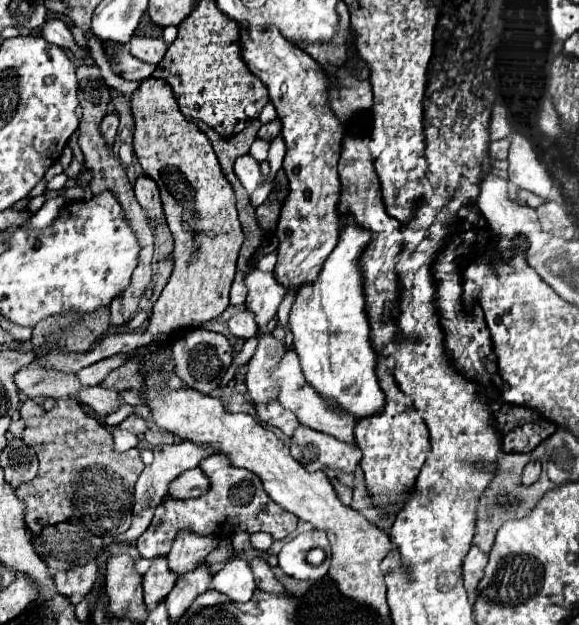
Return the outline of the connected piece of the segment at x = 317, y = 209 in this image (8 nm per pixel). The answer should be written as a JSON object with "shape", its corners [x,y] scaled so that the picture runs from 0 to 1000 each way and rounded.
{"shape":[[[418,42],[418,83],[421,96],[439,122],[453,128],[453,134],[463,141],[466,163],[477,173],[480,189],[487,192],[487,218],[494,227],[494,253],[491,253],[491,275],[501,291],[501,307],[487,326],[480,362],[477,362],[477,381],[480,381],[480,419],[473,429],[473,438],[484,454],[515,461],[525,451],[539,451],[556,426],[556,419],[566,413],[566,406],[577,400],[591,362],[591,349],[584,342],[584,320],[587,320],[587,285],[584,285],[584,256],[591,243],[591,221],[594,205],[584,195],[580,182],[570,173],[570,144],[566,144],[566,122],[560,118],[556,106],[528,86],[522,77],[508,74],[504,67],[487,64],[487,54],[480,48],[435,48],[428,51]]]}

